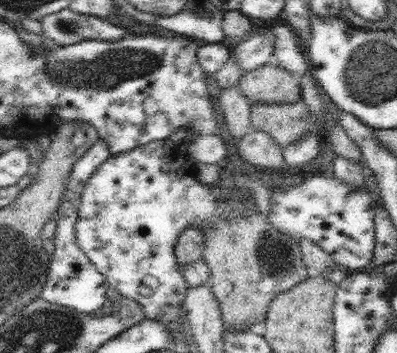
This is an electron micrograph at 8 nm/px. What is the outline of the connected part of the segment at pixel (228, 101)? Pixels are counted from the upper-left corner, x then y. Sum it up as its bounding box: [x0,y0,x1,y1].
[218,85,252,139]

